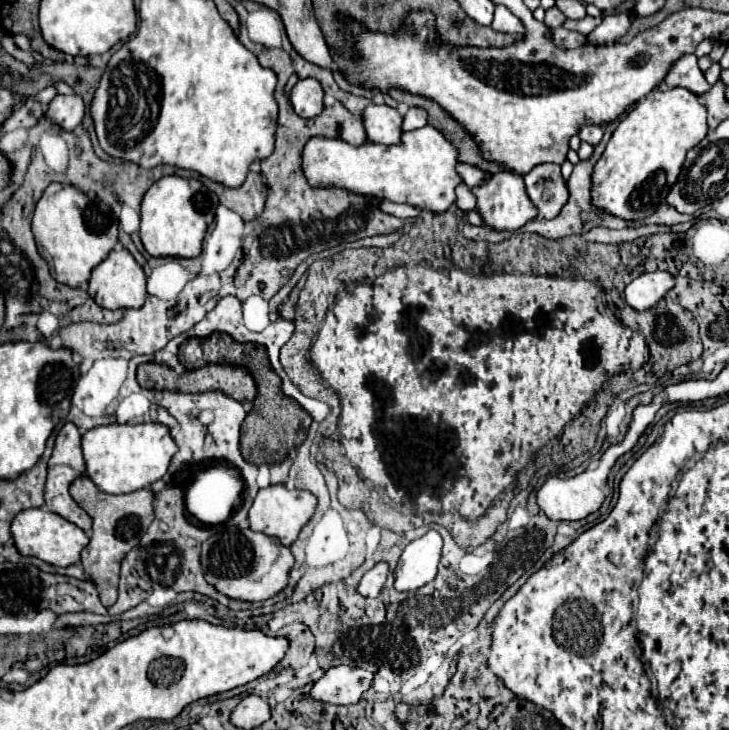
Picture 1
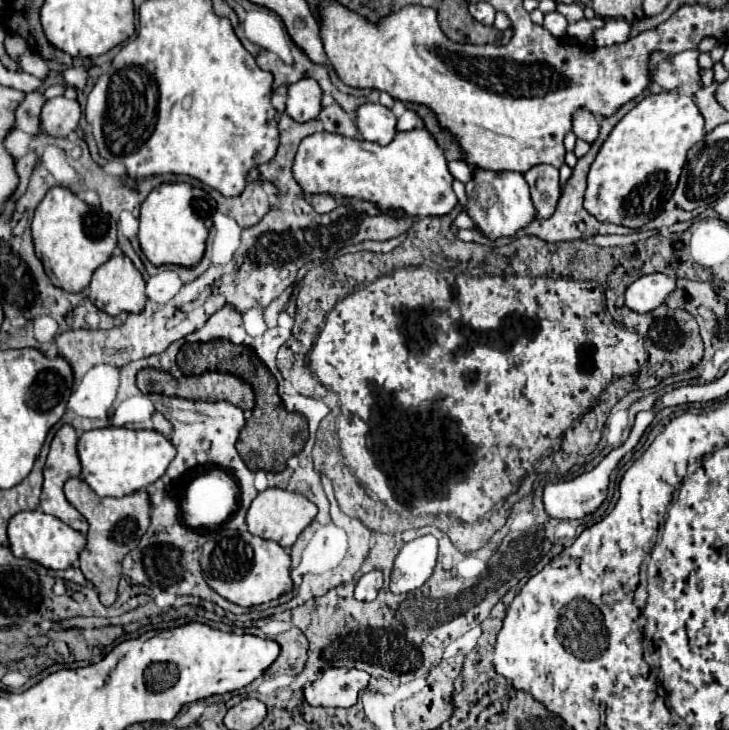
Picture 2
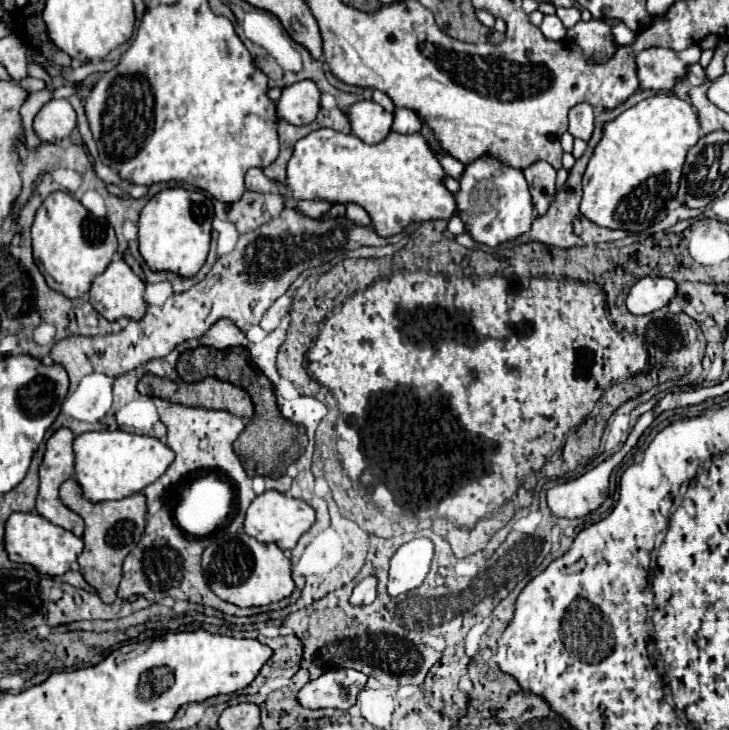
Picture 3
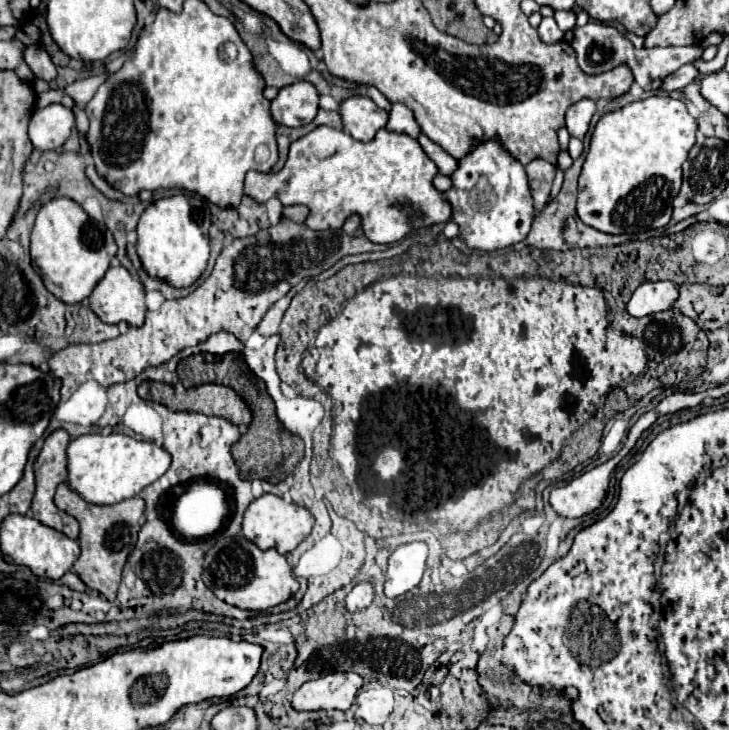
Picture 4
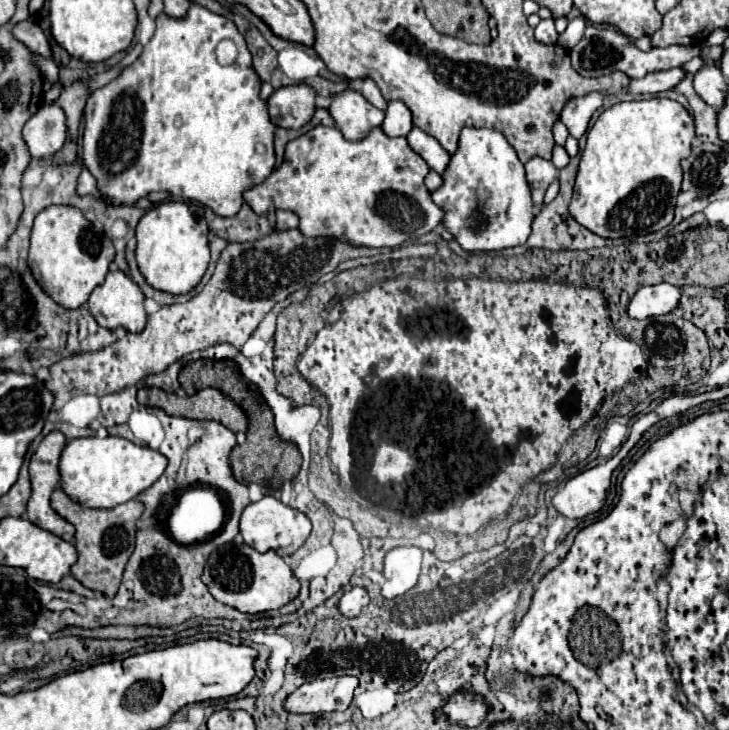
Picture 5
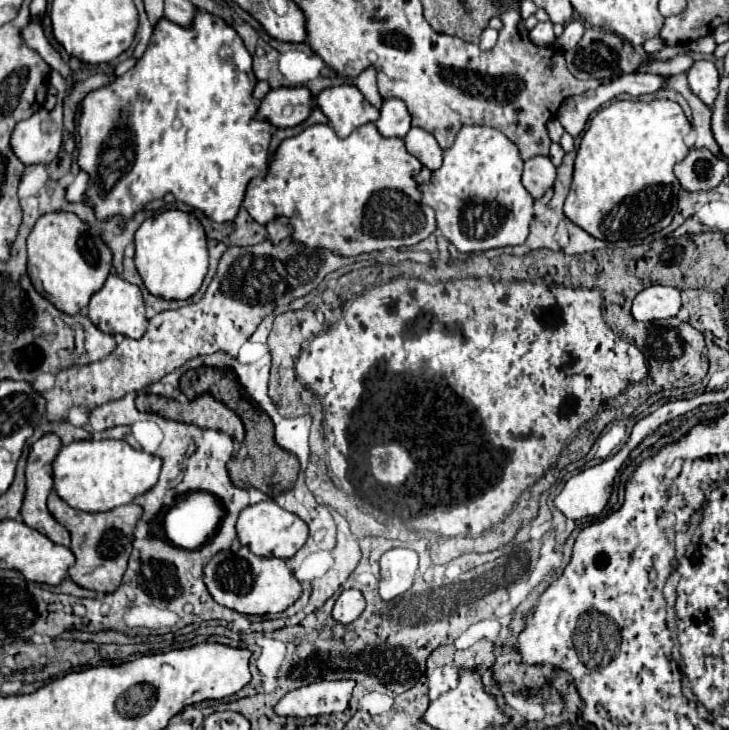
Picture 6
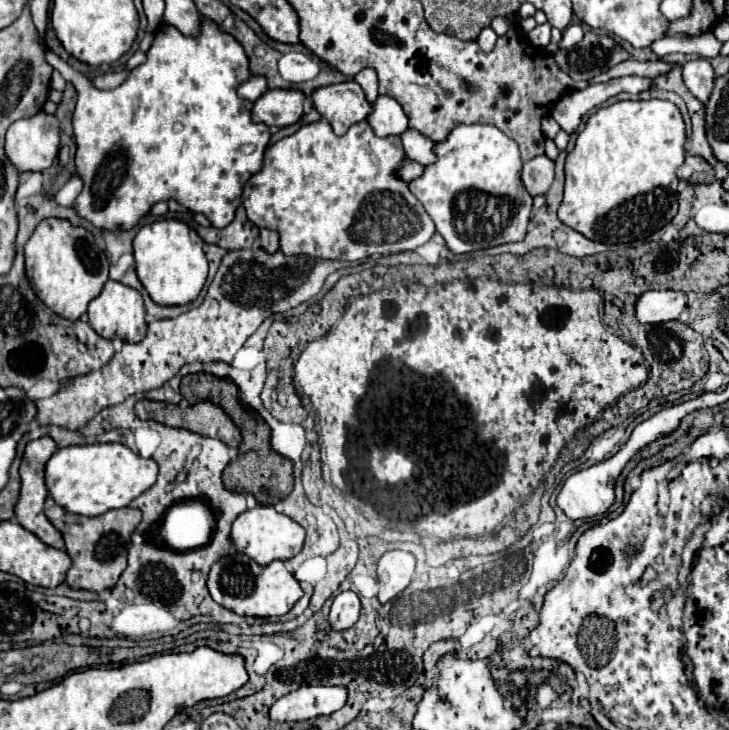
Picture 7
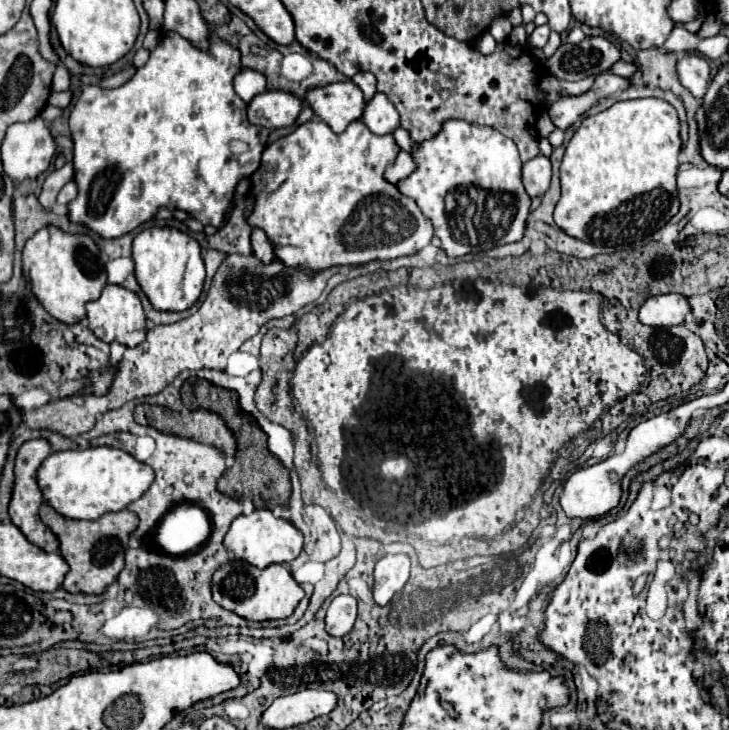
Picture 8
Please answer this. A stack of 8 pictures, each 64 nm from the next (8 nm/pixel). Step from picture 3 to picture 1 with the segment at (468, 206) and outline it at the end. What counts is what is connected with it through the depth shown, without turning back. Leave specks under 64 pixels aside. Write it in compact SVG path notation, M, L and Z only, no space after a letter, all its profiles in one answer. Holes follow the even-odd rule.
M496 172L496 174L490 174L484 184L474 186L470 190L476 196L476 210L480 212L484 226L488 226L492 230L514 232L514 230L522 228L526 222L530 222L530 220L536 218L538 210L536 210L536 206L530 202L530 198L526 194L524 180L522 180L522 176L518 176L514 172Z

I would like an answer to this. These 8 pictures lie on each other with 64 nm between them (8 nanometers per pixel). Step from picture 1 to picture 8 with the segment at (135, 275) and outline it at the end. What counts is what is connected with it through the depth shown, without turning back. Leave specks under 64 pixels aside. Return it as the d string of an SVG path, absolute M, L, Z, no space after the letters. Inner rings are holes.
M108 284L102 290L102 296L96 302L88 302L86 304L88 310L88 322L90 322L90 330L96 334L96 338L100 338L102 342L120 342L128 348L134 348L138 344L144 342L146 338L146 316L140 304L140 298L122 288L122 286L112 286Z

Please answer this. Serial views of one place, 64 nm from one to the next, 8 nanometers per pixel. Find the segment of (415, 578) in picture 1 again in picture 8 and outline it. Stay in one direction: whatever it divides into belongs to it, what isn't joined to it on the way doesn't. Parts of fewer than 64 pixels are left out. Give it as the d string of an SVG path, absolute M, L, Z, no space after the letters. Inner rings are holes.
M388 554L374 568L374 602L386 606L396 592L404 588L410 576L410 558L406 554Z

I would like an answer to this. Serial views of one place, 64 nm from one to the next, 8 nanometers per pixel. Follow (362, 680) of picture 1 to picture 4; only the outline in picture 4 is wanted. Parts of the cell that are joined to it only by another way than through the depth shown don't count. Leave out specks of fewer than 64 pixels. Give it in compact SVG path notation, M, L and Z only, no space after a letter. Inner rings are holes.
M334 672L318 680L302 684L292 694L292 708L300 712L308 710L348 710L354 704L354 696L362 686L362 678L354 672Z

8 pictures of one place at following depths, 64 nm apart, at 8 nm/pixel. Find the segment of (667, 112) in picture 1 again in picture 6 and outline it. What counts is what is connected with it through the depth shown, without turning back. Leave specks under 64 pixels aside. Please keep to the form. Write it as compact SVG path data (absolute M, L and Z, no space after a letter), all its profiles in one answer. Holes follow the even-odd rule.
M622 100L598 110L582 134L574 158L574 174L564 202L564 216L590 236L604 242L644 240L646 236L666 228L676 214L680 192L680 182L674 176L674 164L682 162L690 152L684 142L690 130L692 126L682 108L672 100Z

